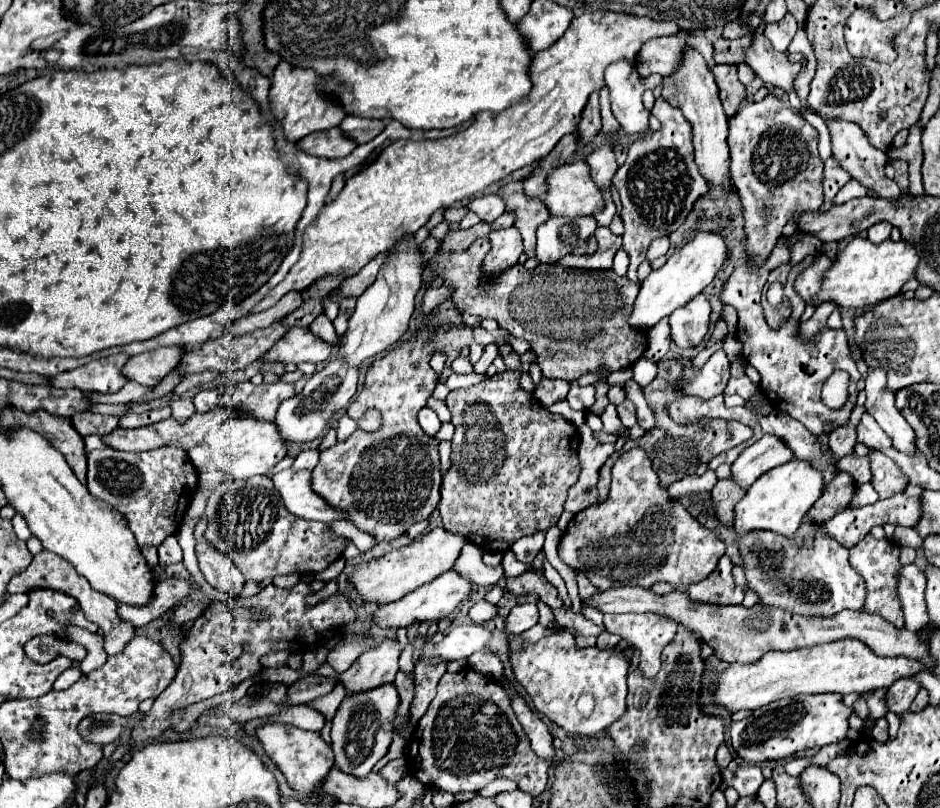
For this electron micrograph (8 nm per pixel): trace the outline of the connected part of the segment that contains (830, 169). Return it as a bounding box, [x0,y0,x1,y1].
[822,157,850,201]

